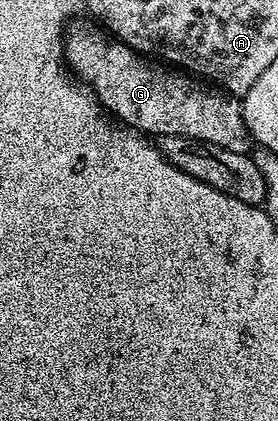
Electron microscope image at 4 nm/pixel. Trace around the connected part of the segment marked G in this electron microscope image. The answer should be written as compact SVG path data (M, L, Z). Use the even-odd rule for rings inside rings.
M90 20L87 21L81 22L80 25L68 24L63 38L65 64L68 70L94 93L108 113L118 118L122 124L144 135L155 133L156 138L177 135L217 143L217 147L229 147L229 151L252 152L251 132L248 131L243 118L243 102L240 98L232 97L230 93L218 87L208 87L202 80L186 72L176 71L158 60L144 57L136 49L129 48L124 41L112 37L106 29Z

